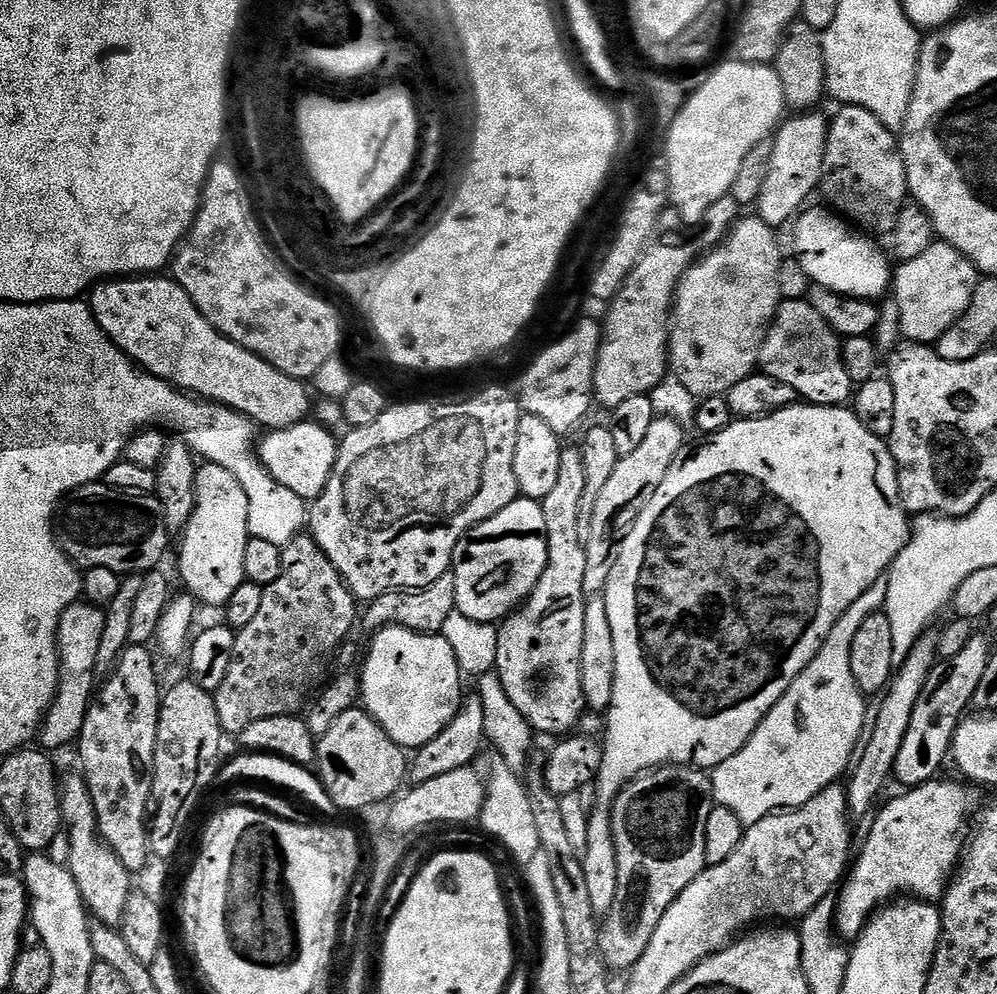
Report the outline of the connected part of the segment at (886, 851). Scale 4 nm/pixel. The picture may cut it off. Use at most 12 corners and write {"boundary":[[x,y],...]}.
{"boundary":[[937,778],[875,813],[838,888],[855,941],[905,894],[943,901],[981,803]]}

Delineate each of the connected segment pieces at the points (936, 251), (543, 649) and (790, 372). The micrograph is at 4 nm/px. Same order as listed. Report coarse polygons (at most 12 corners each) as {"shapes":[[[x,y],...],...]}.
{"shapes":[[[933,242],[894,272],[901,337],[935,345],[966,314],[976,267]],[[561,447],[548,561],[499,625],[495,675],[537,733],[586,712],[586,490]],[[807,299],[777,308],[758,368],[809,404],[854,395],[841,337]]]}

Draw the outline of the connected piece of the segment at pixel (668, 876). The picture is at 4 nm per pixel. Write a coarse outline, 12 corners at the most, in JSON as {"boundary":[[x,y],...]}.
{"boundary":[[653,768],[612,806],[618,894],[600,924],[631,970],[708,864],[711,775]]}

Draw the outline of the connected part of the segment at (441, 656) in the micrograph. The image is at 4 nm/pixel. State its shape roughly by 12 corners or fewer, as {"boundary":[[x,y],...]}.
{"boundary":[[381,628],[363,707],[418,750],[460,713],[462,671],[442,634]]}

